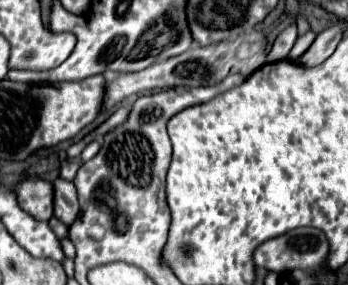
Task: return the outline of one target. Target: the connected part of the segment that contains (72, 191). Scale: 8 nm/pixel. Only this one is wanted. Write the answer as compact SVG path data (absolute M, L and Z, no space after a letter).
M58 178L54 182L56 196L54 196L54 216L60 218L66 226L72 226L80 216L80 204L78 204L78 192L74 182L66 182Z

